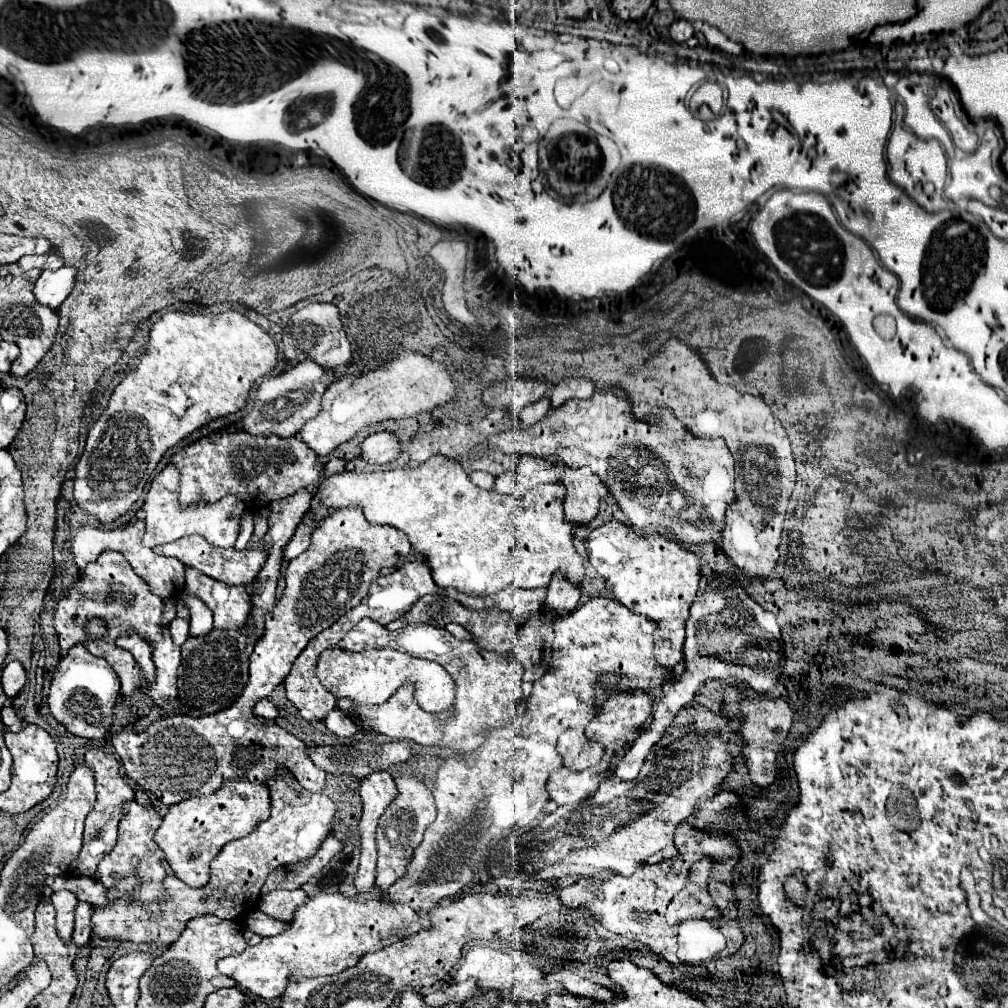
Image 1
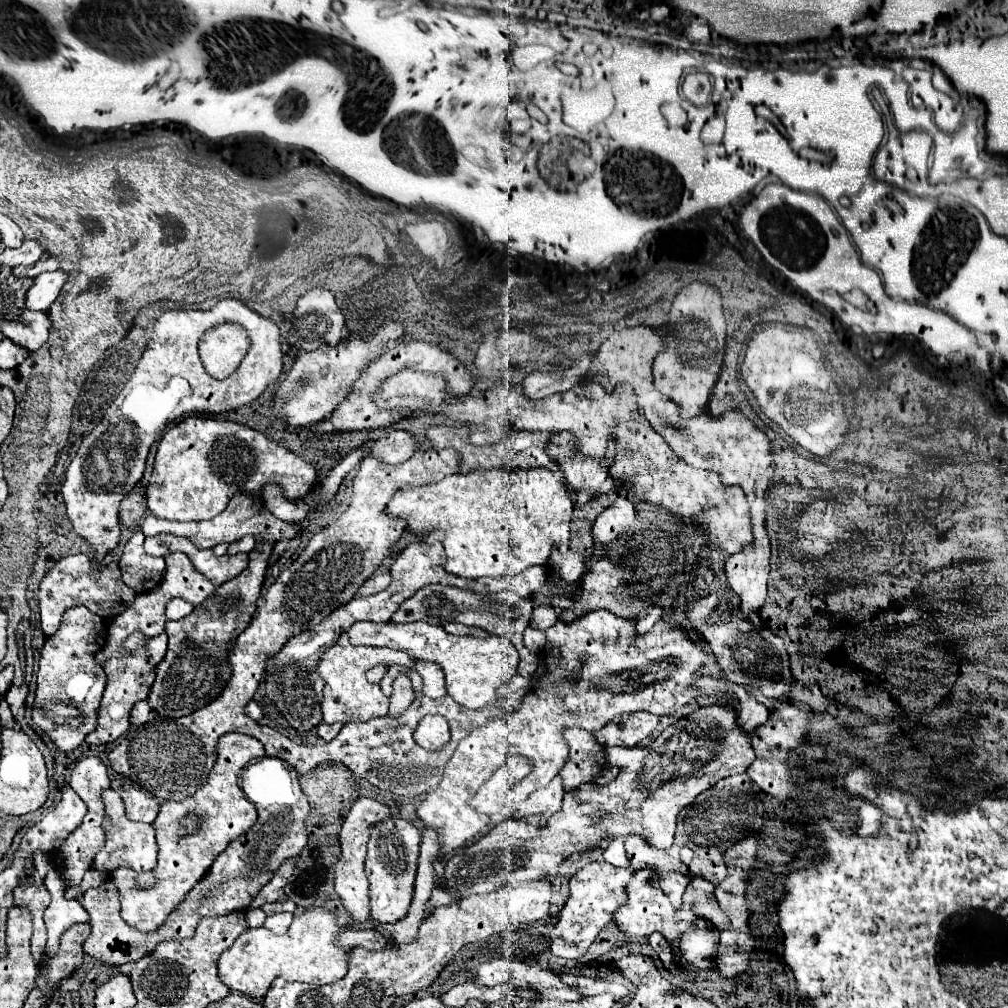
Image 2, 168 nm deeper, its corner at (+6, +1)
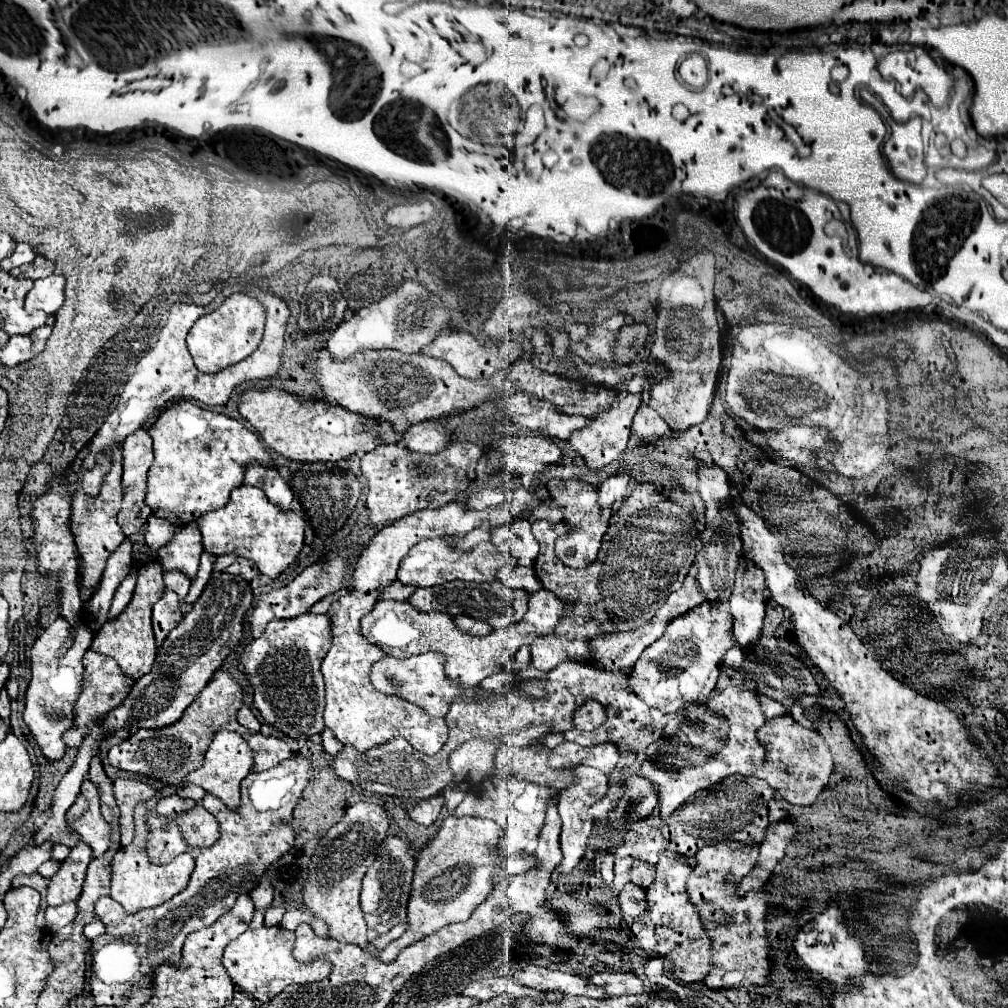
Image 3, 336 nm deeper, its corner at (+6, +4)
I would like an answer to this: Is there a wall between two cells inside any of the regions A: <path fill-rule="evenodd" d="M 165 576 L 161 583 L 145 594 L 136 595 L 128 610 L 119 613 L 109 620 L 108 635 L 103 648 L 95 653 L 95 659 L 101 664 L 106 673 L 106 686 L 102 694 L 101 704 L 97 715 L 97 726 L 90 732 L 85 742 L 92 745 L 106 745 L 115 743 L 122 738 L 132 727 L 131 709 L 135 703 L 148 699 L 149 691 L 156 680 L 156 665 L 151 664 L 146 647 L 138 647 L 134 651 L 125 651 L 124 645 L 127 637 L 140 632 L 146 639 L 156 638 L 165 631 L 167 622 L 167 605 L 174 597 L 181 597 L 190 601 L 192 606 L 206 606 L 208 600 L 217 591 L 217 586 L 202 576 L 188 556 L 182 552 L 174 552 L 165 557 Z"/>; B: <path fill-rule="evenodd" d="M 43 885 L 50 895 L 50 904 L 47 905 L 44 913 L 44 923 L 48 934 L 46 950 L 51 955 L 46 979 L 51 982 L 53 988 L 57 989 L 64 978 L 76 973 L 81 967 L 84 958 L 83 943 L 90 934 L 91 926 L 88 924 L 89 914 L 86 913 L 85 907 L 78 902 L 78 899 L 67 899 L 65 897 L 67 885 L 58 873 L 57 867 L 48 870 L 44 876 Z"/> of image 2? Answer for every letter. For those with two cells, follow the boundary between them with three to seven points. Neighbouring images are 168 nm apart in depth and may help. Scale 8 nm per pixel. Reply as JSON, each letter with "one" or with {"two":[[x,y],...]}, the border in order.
{"A":"one","B":{"two":[[87,923],[78,922],[71,925],[59,940],[57,953],[51,957]]}}

